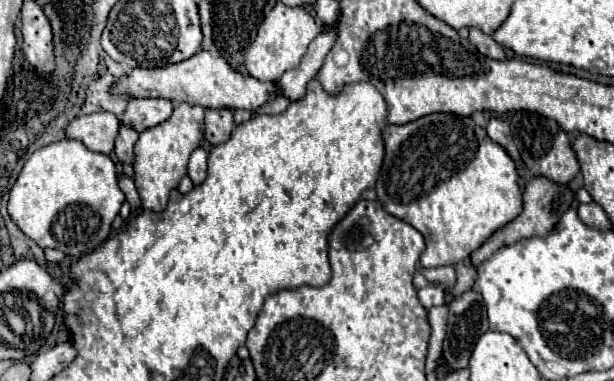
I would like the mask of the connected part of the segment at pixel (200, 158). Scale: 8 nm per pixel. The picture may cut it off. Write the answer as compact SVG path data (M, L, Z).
M195 149L191 153L191 159L189 159L189 177L195 185L203 183L205 177L207 177L207 151L205 149Z

